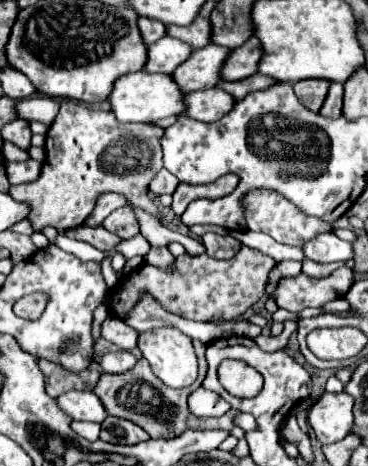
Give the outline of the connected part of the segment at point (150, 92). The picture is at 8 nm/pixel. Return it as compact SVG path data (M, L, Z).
M139 70L139 72L131 72L131 74L117 78L117 84L113 84L113 92L109 94L109 104L111 104L111 112L115 114L117 120L123 120L123 122L157 122L157 120L167 118L167 116L177 116L183 110L183 94L169 74L149 74L145 70Z

